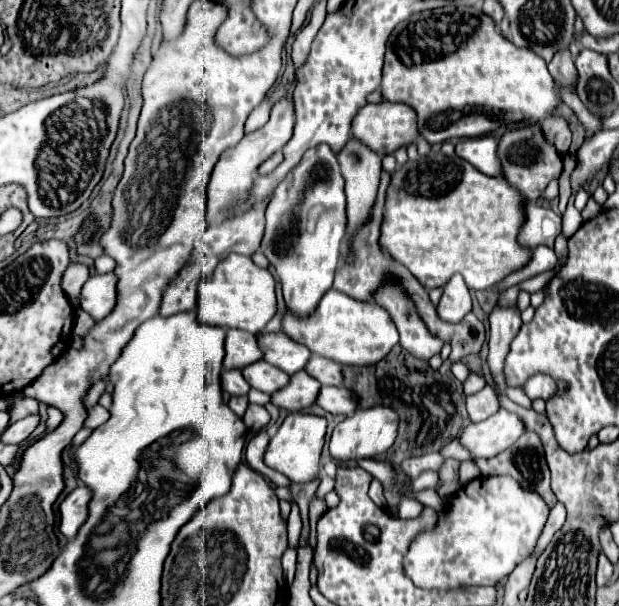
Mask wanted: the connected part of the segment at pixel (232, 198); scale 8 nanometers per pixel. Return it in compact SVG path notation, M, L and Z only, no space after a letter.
M281 98L273 106L271 118L263 128L259 128L251 134L245 134L243 140L235 148L229 148L223 152L223 156L219 158L219 162L213 170L213 176L211 176L211 182L207 188L207 222L227 220L223 216L223 214L227 214L227 208L231 208L239 198L245 198L249 194L249 188L253 186L253 180L255 180L257 166L289 142L289 138L293 136L293 124L295 124L293 102L289 98Z

